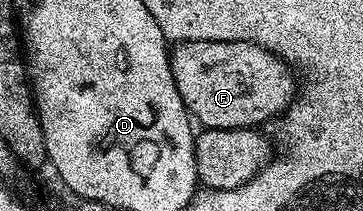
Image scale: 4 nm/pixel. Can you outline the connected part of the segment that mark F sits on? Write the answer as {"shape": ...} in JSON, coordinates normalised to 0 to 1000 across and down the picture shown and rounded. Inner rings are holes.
{"shape":[[[697,199],[485,204],[468,256],[477,389],[518,536],[559,607],[711,611],[725,597],[713,588],[788,531],[818,450],[818,360],[802,308]]]}

